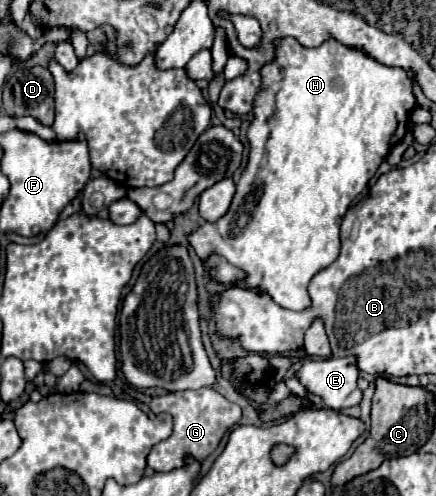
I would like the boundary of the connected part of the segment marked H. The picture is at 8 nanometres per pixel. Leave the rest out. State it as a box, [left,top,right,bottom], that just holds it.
[188,37,416,311]

